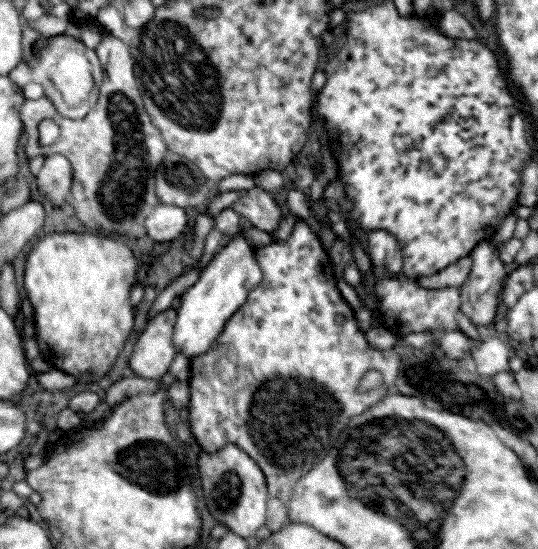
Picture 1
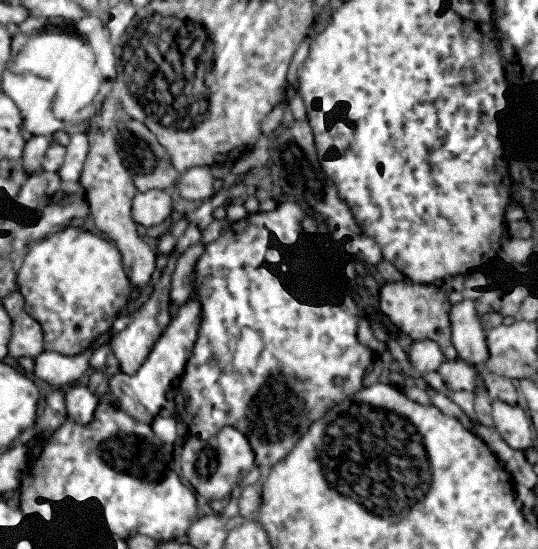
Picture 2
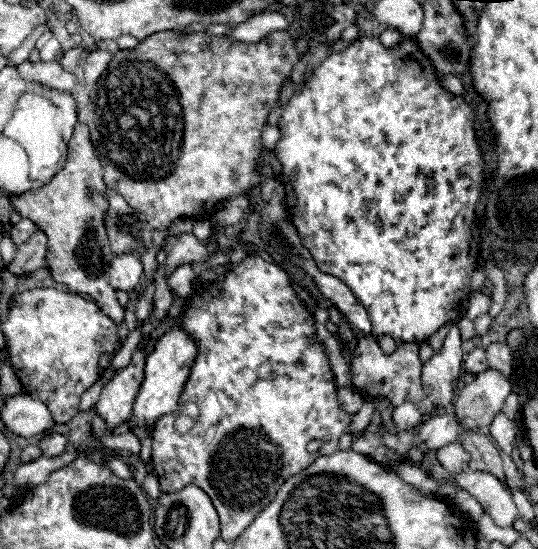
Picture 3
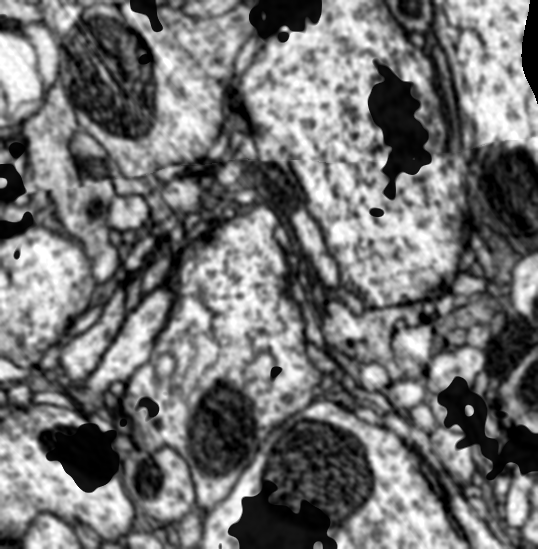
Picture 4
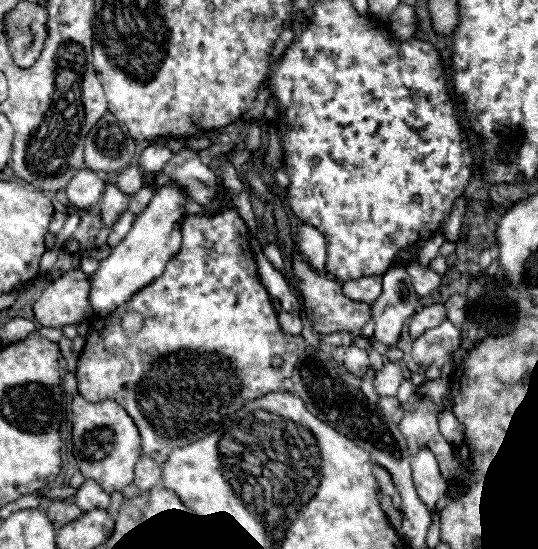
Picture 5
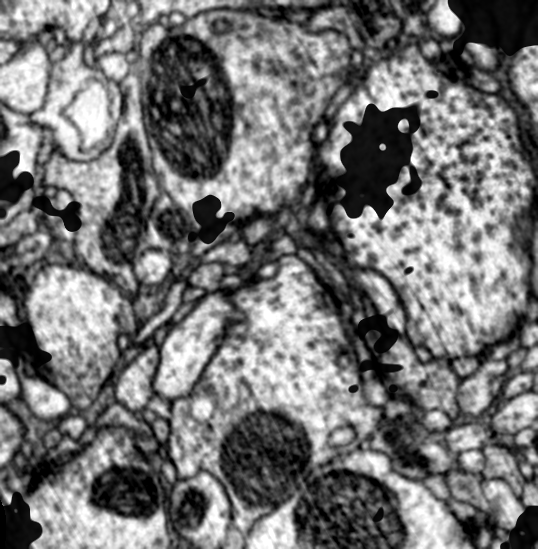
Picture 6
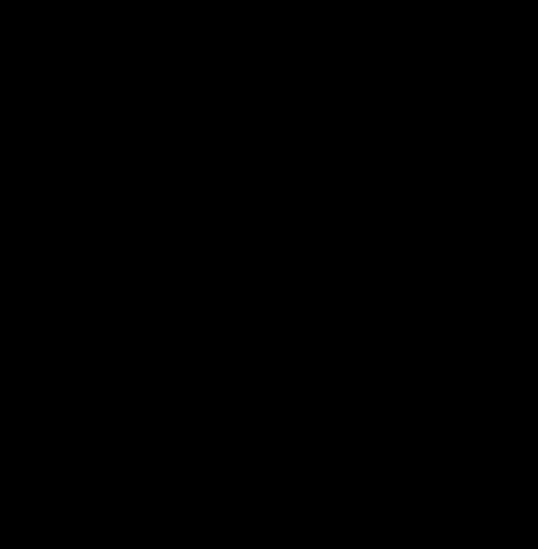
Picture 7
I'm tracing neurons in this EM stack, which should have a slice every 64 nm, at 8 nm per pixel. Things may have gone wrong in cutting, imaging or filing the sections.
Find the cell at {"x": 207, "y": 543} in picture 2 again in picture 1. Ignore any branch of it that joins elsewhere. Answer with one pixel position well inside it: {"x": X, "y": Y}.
{"x": 232, "y": 548}

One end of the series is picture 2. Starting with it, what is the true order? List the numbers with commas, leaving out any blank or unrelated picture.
2, 4, 3, 6, 1, 5

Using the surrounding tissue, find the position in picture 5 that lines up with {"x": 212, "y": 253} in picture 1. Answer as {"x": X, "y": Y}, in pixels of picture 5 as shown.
{"x": 128, "y": 221}

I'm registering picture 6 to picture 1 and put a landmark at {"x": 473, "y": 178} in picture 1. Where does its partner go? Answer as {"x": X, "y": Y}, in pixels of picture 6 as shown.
{"x": 482, "y": 251}

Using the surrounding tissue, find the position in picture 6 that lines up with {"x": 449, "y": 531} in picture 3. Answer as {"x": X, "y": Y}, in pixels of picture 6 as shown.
{"x": 457, "y": 527}

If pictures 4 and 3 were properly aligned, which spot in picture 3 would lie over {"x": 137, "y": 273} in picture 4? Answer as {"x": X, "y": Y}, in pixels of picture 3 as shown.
{"x": 147, "y": 325}

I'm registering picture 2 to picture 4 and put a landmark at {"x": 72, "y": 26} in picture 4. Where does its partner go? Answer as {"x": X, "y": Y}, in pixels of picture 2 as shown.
{"x": 126, "y": 23}

